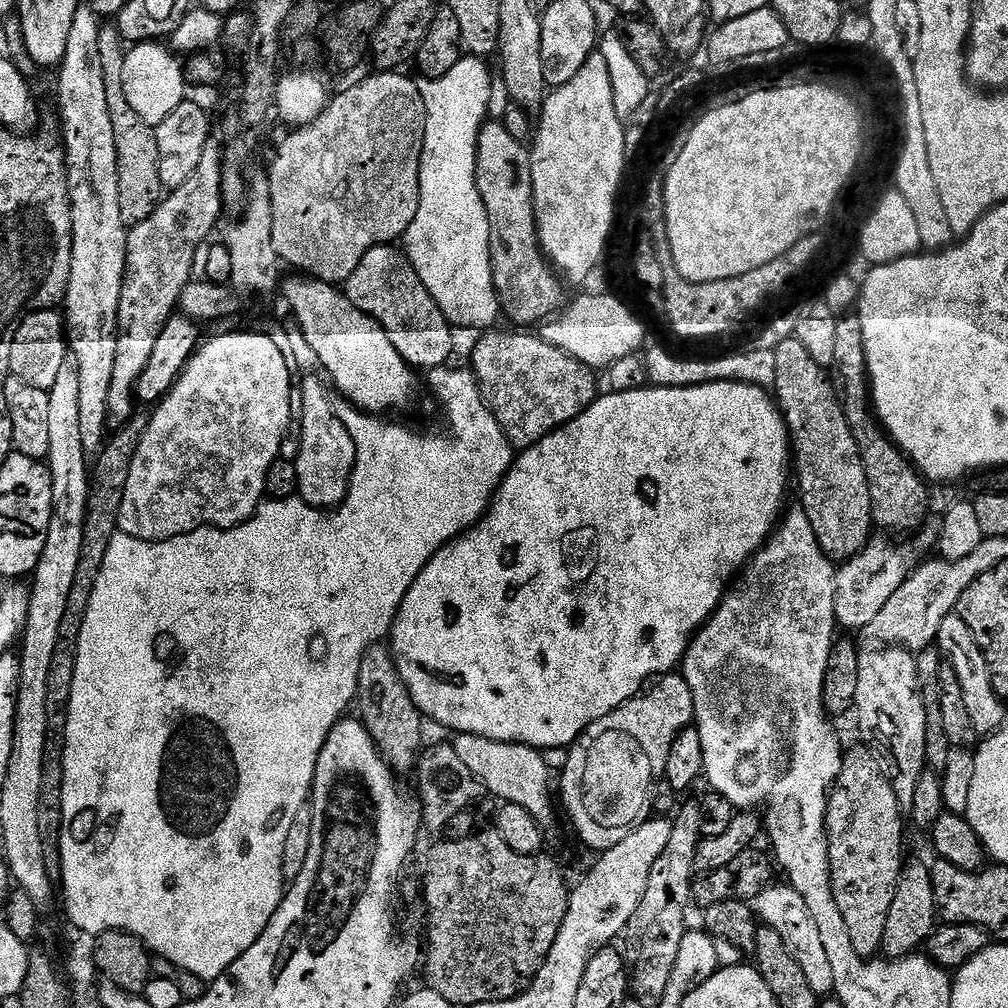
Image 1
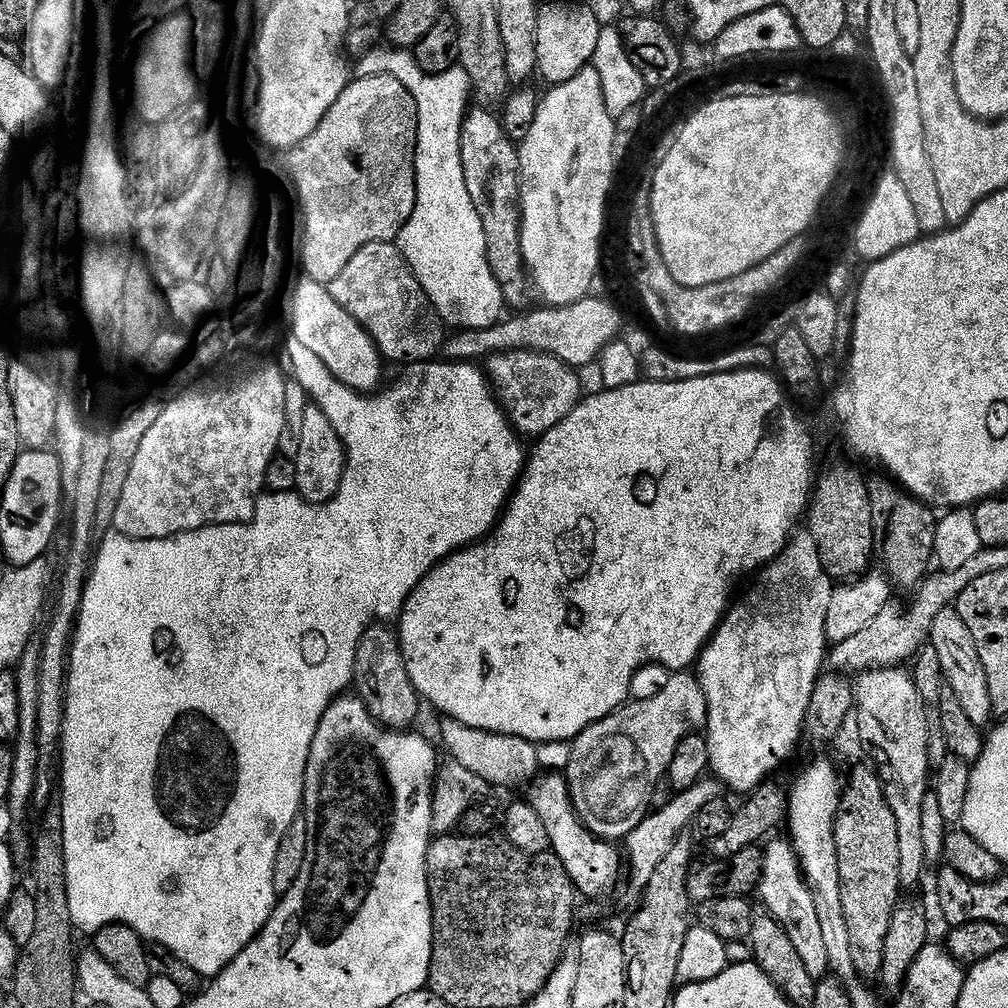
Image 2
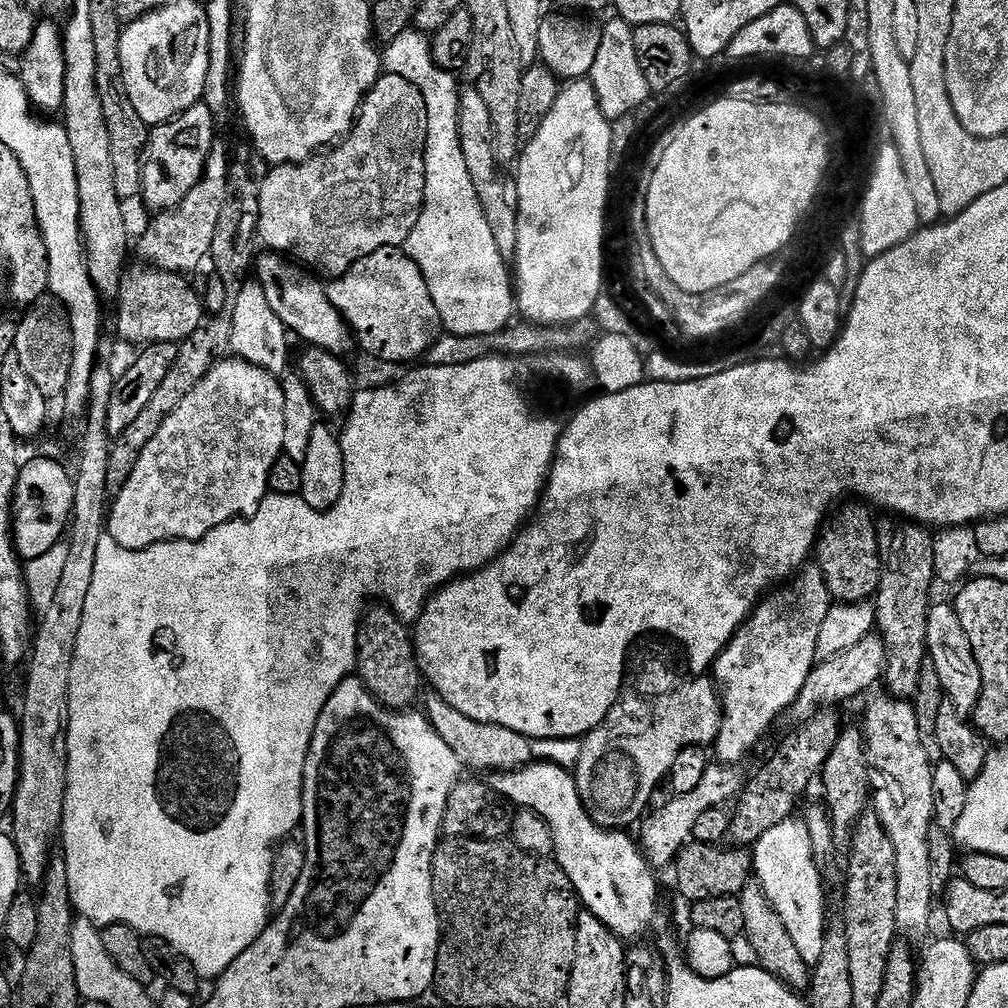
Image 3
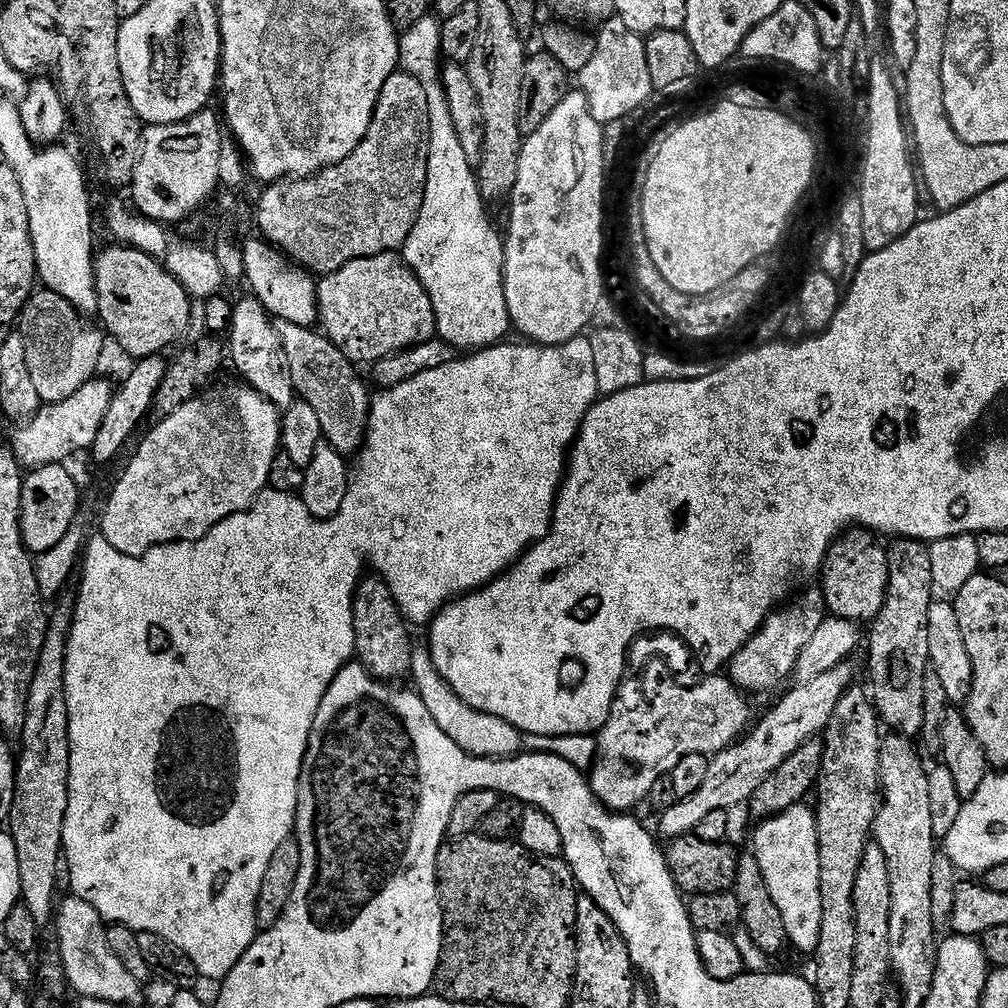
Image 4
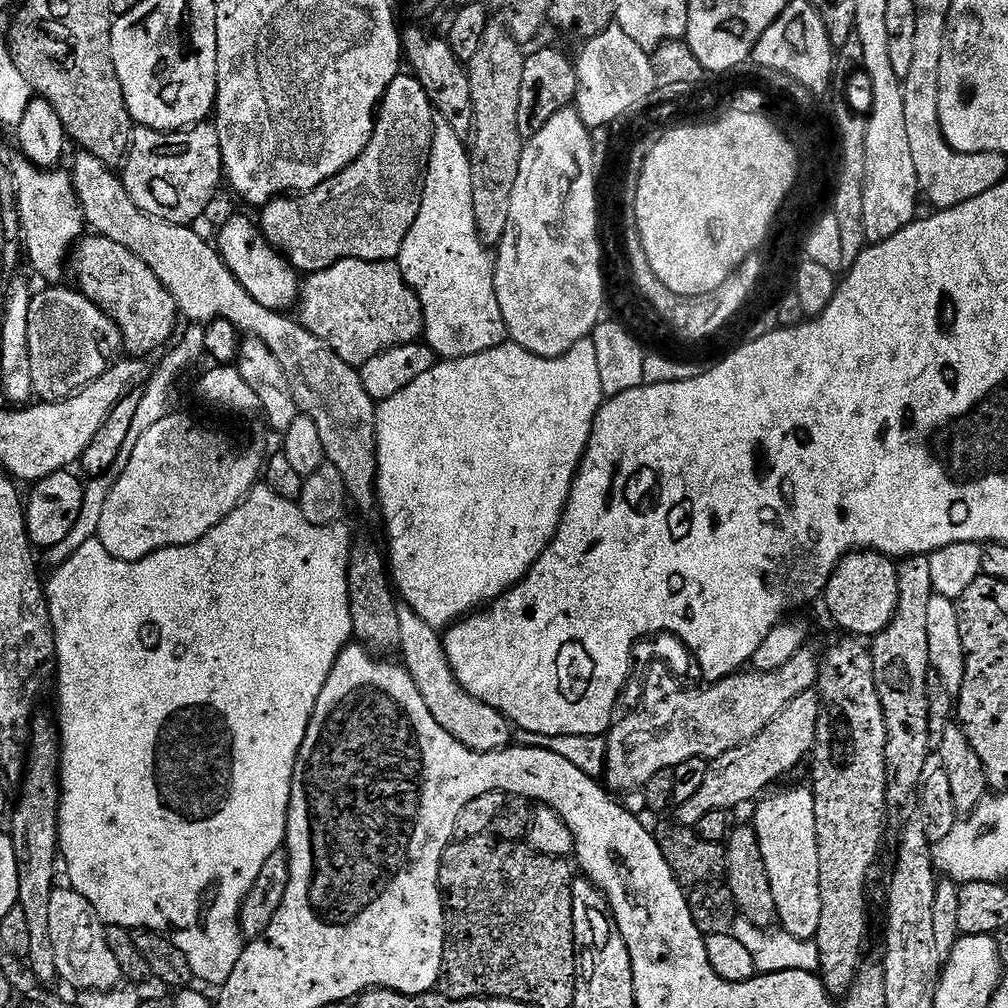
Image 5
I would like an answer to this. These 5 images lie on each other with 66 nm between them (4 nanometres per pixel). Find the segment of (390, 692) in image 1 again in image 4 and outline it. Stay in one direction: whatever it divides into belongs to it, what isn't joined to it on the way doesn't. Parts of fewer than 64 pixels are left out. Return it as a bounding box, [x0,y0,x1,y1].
[354,575,414,682]

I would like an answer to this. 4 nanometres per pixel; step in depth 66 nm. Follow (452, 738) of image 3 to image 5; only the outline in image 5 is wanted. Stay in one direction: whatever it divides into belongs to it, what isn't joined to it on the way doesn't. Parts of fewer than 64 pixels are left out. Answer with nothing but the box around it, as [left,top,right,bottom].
[398,603,513,752]

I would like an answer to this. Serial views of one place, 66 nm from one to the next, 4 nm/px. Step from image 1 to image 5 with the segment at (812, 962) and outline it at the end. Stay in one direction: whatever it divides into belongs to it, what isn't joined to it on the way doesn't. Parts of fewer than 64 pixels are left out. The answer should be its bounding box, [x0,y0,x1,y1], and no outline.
[754,786,822,940]

